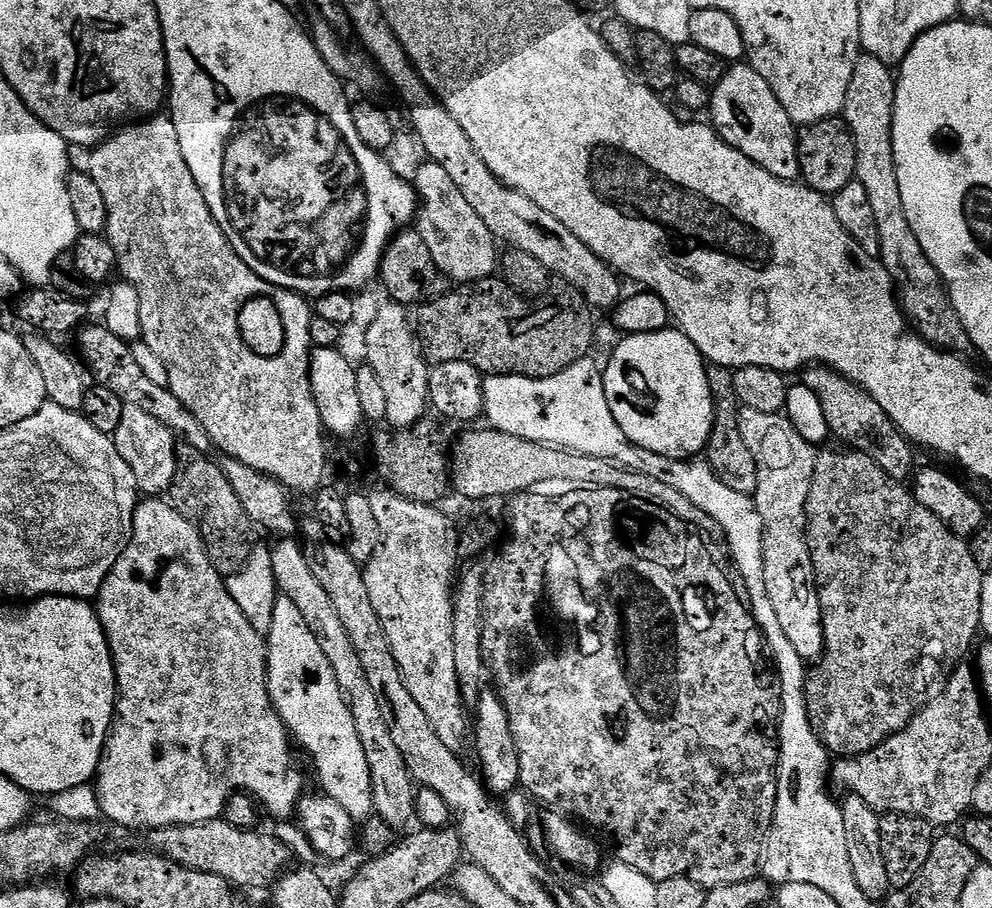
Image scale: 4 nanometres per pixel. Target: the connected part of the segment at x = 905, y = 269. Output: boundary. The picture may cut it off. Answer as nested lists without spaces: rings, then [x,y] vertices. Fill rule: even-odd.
[[[860,55],[850,78],[850,90],[846,94],[842,113],[842,119],[854,138],[856,179],[866,186],[866,198],[870,198],[870,210],[874,210],[874,222],[878,226],[878,259],[892,279],[892,287],[904,315],[929,344],[964,354],[969,351],[970,341],[948,296],[944,279],[938,274],[934,262],[926,258],[918,238],[914,238],[914,230],[910,230],[910,222],[906,222],[892,153],[895,97],[896,76],[893,69],[878,58]]]

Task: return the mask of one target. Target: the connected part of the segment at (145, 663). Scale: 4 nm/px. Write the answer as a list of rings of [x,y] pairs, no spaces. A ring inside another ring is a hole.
[[[144,499],[137,503],[136,512],[132,515],[128,544],[108,569],[94,600],[116,671],[116,715],[112,718],[112,730],[104,744],[104,753],[100,756],[100,771],[94,780],[94,787],[100,799],[100,811],[114,823],[122,824],[126,828],[155,830],[170,824],[197,824],[221,819],[233,793],[241,792],[248,793],[256,804],[264,812],[268,811],[273,818],[291,817],[297,811],[297,804],[305,795],[306,789],[304,776],[296,769],[297,753],[294,751],[294,741],[289,736],[282,718],[277,714],[268,693],[268,646],[265,637],[261,629],[259,632],[251,624],[253,621],[242,612],[238,603],[228,593],[225,577],[222,574],[220,576],[219,570],[212,565],[213,553],[201,529],[191,524],[167,499]]]

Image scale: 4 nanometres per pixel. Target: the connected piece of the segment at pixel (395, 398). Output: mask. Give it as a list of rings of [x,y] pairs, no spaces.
[[[387,303],[377,310],[376,317],[368,324],[368,333],[364,336],[364,344],[368,347],[366,362],[374,370],[374,374],[378,374],[378,382],[382,382],[382,390],[386,390],[384,420],[392,423],[393,429],[407,430],[425,419],[424,408],[429,407],[430,364],[426,359],[417,329],[410,319],[409,309],[403,304]]]

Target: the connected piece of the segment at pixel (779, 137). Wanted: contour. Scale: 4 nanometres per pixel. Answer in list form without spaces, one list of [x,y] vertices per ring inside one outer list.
[[[736,62],[716,81],[710,92],[711,127],[732,148],[750,158],[762,170],[783,180],[801,179],[800,159],[796,149],[797,129],[786,114],[782,102],[770,90],[766,78],[747,62]]]

